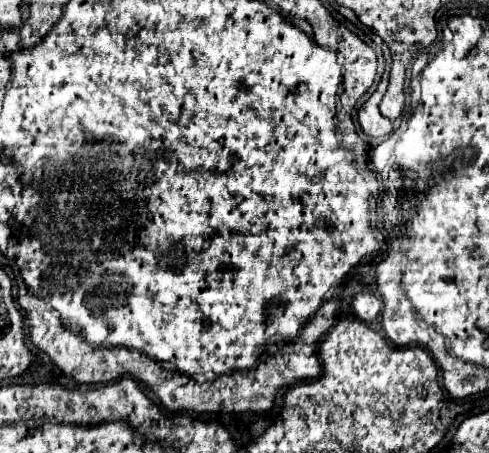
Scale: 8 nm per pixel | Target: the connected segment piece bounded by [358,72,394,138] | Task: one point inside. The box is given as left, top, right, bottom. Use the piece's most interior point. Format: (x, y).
(372, 123)

